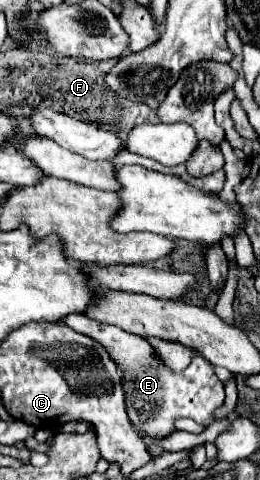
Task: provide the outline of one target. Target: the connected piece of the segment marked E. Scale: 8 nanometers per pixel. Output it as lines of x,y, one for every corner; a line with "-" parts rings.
69,315
65,321
71,329
91,335
95,341
99,341
117,363
119,371
125,375
123,391
125,391
125,403
127,403
127,415
133,423
133,427
141,435
149,437
167,437
171,431
175,431
173,423
177,417
191,417
203,427
209,427
213,423
213,413
217,407
225,403
225,391
223,381
219,381
213,373
213,365
207,363
203,357
193,357
191,365
183,373
169,371
161,359
155,355
153,347
139,339
139,335
131,335
119,327
99,323
87,315

